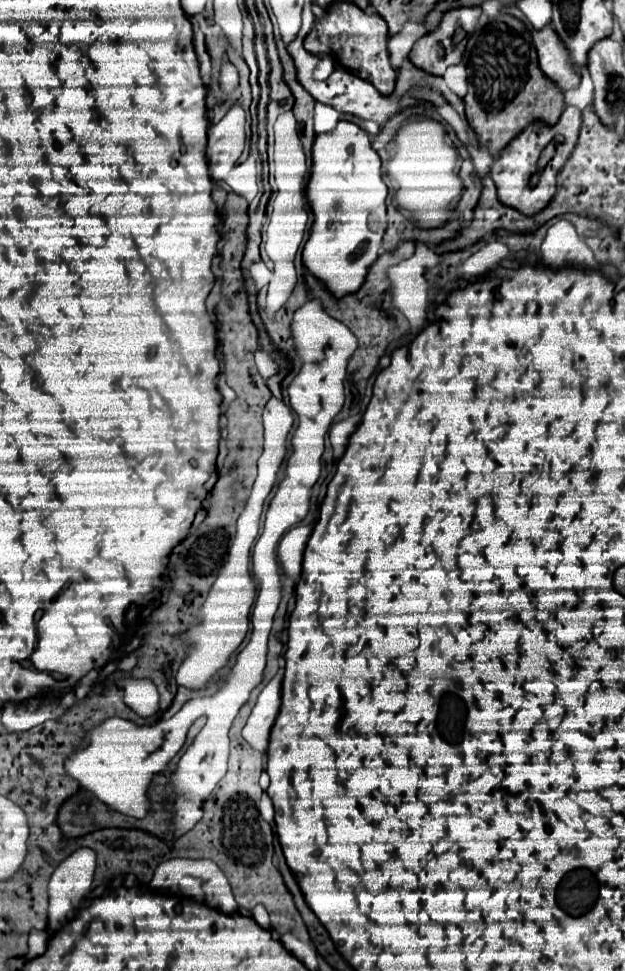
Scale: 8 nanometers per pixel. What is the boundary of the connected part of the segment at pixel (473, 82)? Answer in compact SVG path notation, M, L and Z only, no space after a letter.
M503 13L481 15L479 29L469 37L463 65L469 71L465 117L477 133L479 145L487 147L493 157L497 157L527 125L535 121L555 125L559 121L563 113L563 93L539 69L531 33L519 19Z

